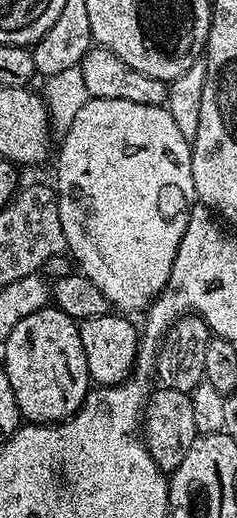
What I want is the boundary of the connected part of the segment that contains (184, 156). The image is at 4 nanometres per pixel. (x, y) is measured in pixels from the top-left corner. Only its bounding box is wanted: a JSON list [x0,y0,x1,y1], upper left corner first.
[56,98,196,314]

